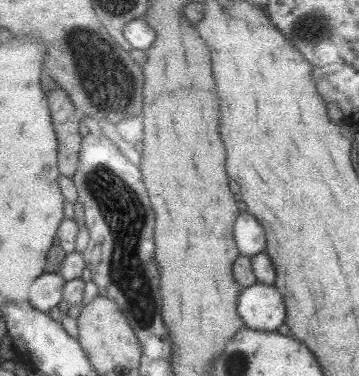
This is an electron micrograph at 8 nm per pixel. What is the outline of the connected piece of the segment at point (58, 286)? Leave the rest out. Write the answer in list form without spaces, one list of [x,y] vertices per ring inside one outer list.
[[[44,272],[31,285],[27,300],[40,311],[49,312],[50,308],[63,301],[62,290],[66,280],[59,272]]]

